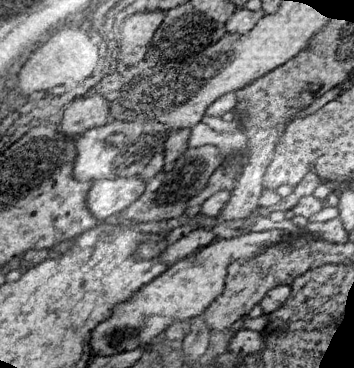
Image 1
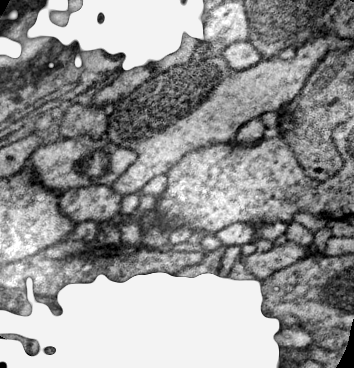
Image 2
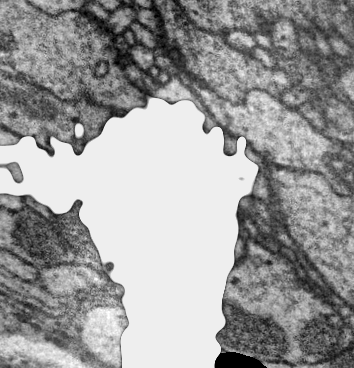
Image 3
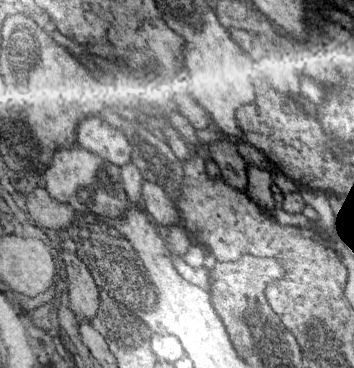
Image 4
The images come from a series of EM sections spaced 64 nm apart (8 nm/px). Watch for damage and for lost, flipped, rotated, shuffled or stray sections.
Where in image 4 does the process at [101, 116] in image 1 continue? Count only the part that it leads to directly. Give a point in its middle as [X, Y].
[52, 215]

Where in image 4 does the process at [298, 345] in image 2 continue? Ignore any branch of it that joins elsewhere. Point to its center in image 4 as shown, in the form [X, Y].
[313, 94]

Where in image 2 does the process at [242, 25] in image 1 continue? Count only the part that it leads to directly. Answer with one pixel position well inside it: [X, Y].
[240, 54]

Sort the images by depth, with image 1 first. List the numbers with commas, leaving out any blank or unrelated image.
1, 3, 4, 2

